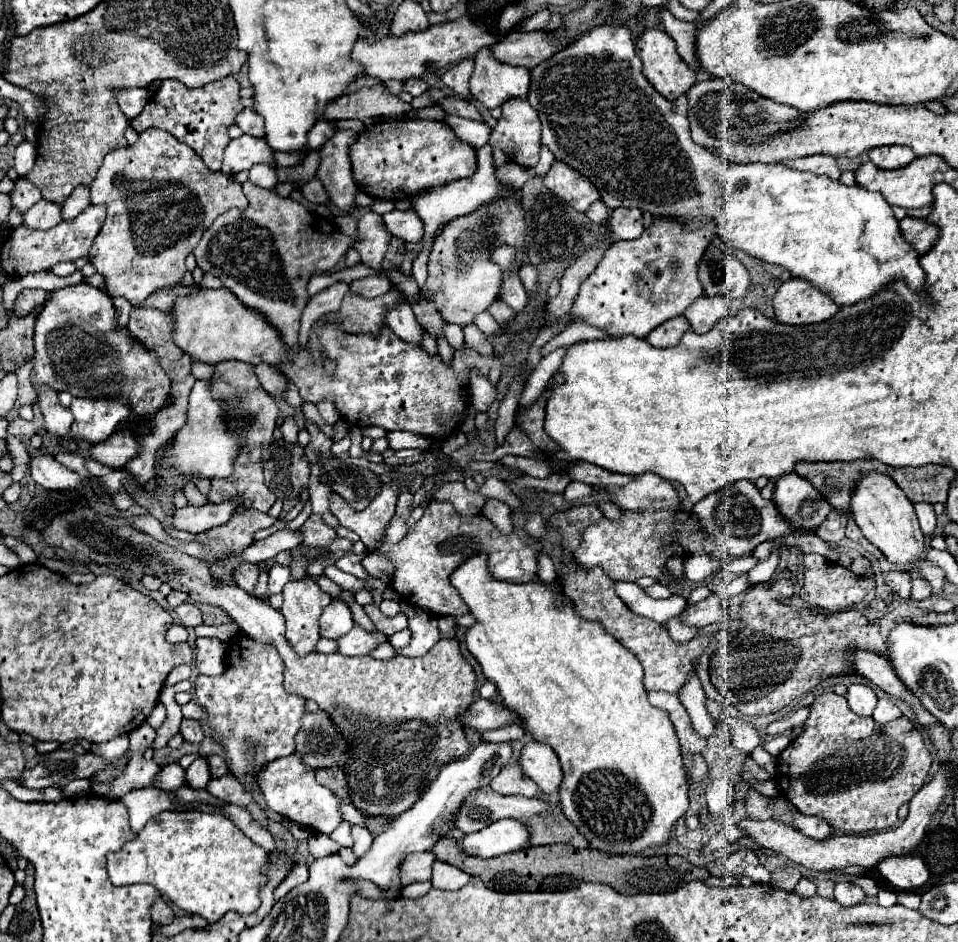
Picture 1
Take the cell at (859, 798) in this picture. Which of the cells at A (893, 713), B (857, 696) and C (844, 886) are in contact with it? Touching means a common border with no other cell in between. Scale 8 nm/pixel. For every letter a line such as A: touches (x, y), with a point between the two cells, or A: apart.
A: touches (885, 723)
B: touches (853, 711)
C: apart

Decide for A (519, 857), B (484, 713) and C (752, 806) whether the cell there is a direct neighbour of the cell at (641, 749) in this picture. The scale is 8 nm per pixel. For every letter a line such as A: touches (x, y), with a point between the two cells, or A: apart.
A: touches (613, 854)
B: touches (513, 711)
C: apart

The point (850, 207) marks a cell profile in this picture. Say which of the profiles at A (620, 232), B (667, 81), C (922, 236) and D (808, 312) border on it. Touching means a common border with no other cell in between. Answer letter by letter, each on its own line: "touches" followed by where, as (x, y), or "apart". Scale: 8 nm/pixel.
A: touches (628, 207)
B: touches (643, 71)
C: touches (906, 240)
D: touches (819, 288)

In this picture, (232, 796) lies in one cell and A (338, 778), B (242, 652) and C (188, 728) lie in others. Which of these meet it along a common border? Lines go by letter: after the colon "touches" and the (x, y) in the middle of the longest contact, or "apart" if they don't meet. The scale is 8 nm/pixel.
A: apart
B: touches (240, 780)
C: apart

